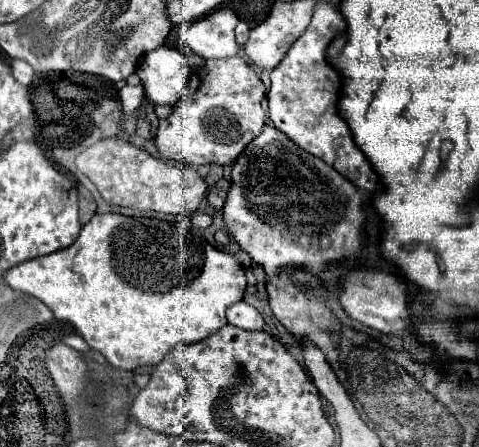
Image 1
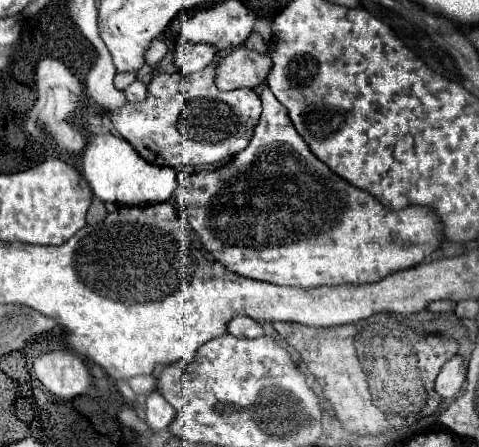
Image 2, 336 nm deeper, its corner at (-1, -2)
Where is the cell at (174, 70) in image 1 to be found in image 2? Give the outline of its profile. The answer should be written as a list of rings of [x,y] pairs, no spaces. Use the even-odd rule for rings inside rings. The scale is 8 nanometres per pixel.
[[[180,39],[174,49],[173,62],[180,73],[190,75],[208,67],[218,57],[216,53],[218,51],[214,51],[214,47],[206,47],[202,43],[186,43],[186,39]]]

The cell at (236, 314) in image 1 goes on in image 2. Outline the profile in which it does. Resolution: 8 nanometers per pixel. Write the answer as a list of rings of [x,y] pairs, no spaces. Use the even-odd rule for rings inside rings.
[[[234,317],[228,323],[228,333],[232,333],[238,339],[252,339],[252,337],[262,337],[264,329],[258,321],[250,317]]]

